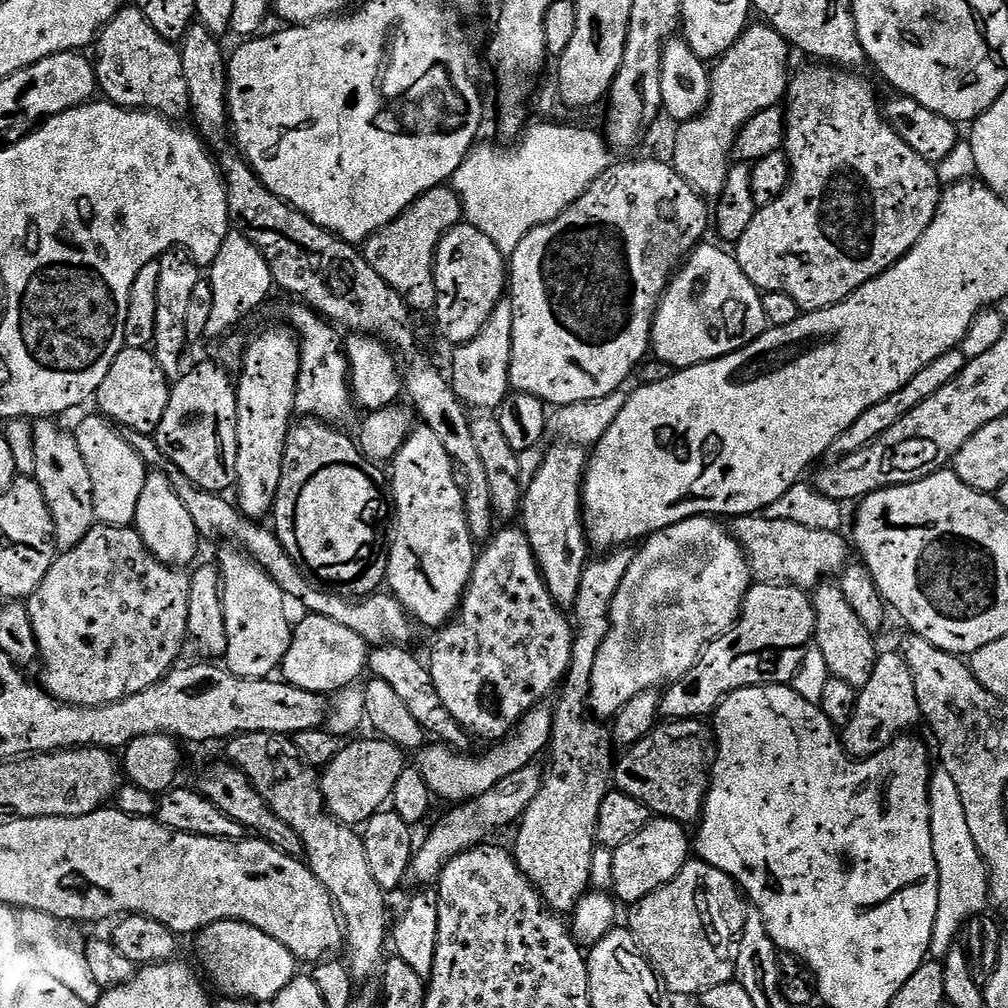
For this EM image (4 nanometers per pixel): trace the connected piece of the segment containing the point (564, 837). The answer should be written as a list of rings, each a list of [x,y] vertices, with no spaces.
[[[612,550],[605,560],[593,559],[582,574],[582,582],[578,590],[578,598],[574,605],[574,635],[572,637],[572,662],[568,667],[568,675],[562,682],[560,701],[554,704],[552,714],[552,743],[550,756],[552,761],[546,764],[544,785],[538,790],[538,798],[530,802],[530,806],[518,821],[516,832],[516,848],[514,855],[516,864],[526,878],[540,892],[540,897],[558,914],[571,914],[576,911],[578,902],[589,891],[591,885],[591,856],[598,847],[598,829],[602,802],[610,790],[614,780],[614,741],[611,731],[603,728],[601,721],[590,717],[588,695],[592,689],[594,674],[594,658],[598,658],[598,650],[608,636],[610,626],[610,606],[614,602],[614,594],[618,594],[618,586],[622,586],[622,578],[626,578],[626,570],[630,570],[633,553],[628,550]]]

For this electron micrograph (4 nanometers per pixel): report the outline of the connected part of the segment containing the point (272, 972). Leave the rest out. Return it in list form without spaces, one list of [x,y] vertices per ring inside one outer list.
[[[241,920],[214,922],[200,929],[195,940],[206,976],[208,971],[207,979],[212,979],[228,998],[271,1002],[298,974],[298,961],[286,946],[282,946],[282,942]]]

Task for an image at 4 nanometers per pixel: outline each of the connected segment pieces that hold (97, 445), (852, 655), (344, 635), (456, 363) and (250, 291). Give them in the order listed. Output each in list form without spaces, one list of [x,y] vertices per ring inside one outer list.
[[[95,415],[86,417],[74,428],[78,448],[86,458],[86,470],[90,470],[90,482],[94,482],[94,514],[101,524],[126,528],[136,519],[138,498],[142,498],[149,469],[127,441],[125,433],[113,421]]]
[[[825,582],[811,593],[812,609],[816,615],[816,635],[814,646],[822,650],[822,658],[826,658],[828,675],[842,678],[850,682],[857,690],[864,688],[870,682],[870,674],[874,674],[878,647],[877,637],[866,626],[862,626],[858,614],[854,614],[850,602],[846,602],[846,594],[840,589],[839,583]]]
[[[311,614],[303,617],[305,620],[301,624],[297,623],[292,630],[292,645],[290,650],[286,650],[283,671],[288,671],[286,675],[287,683],[298,686],[302,690],[311,692],[323,692],[325,694],[335,694],[344,688],[351,688],[357,683],[360,675],[365,675],[368,666],[368,654],[370,646],[350,626],[342,626],[339,622],[330,622],[330,618],[313,616]]]
[[[511,299],[494,306],[494,314],[470,342],[459,345],[452,356],[450,383],[456,397],[472,410],[496,410],[510,394],[510,354],[514,346],[514,310]]]
[[[235,230],[225,235],[222,250],[218,250],[218,258],[212,260],[210,271],[210,283],[214,290],[214,310],[210,313],[210,322],[206,326],[206,337],[209,341],[219,341],[236,330],[255,308],[263,306],[264,299],[274,292],[274,281],[266,258],[262,258],[262,250],[258,250],[258,246],[250,242],[250,238]]]

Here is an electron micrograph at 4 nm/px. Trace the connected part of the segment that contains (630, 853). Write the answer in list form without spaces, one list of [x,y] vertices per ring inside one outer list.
[[[652,818],[649,819],[646,826],[642,826],[642,830],[638,830],[638,834],[634,834],[634,838],[630,838],[620,848],[615,849],[612,888],[614,889],[615,899],[621,905],[631,906],[636,904],[642,898],[646,898],[646,894],[666,886],[666,882],[670,882],[670,878],[674,878],[674,874],[678,874],[678,870],[682,870],[682,866],[688,863],[690,859],[690,836],[689,833],[687,836],[684,832],[687,832],[685,825],[678,823],[676,820]]]

